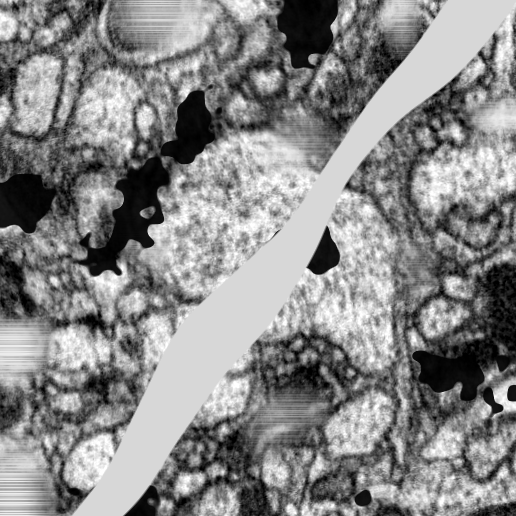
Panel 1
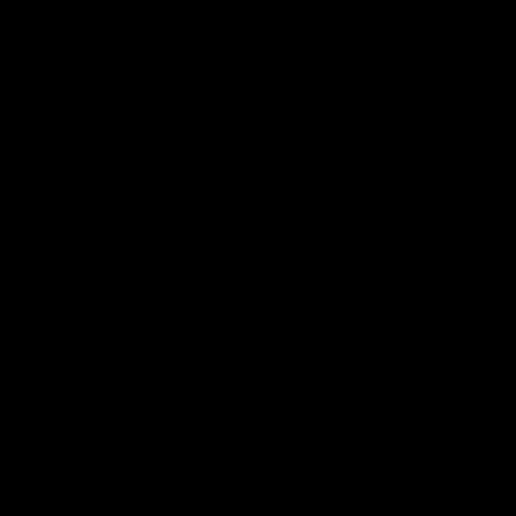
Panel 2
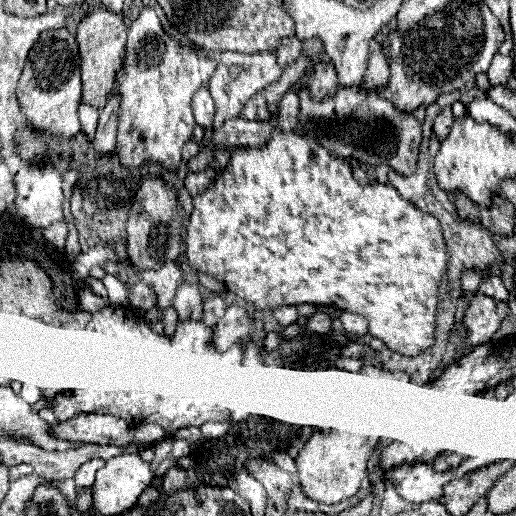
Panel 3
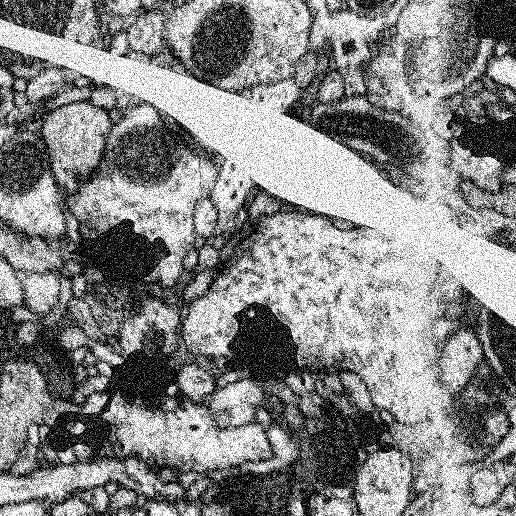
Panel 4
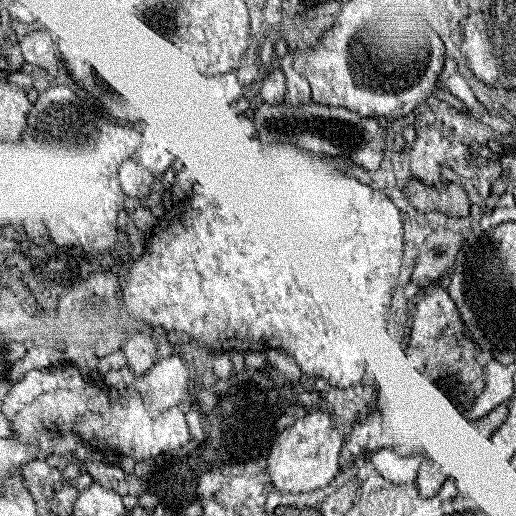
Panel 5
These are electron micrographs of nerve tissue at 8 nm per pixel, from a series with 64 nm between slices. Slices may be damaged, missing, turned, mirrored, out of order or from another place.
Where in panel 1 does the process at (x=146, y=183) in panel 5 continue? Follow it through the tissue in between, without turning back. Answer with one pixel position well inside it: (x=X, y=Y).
(x=145, y=117)

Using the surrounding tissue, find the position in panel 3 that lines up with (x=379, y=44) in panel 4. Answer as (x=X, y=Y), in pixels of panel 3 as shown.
(x=375, y=34)

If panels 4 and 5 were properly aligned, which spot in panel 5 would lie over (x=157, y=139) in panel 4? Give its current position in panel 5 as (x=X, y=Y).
(x=72, y=113)

